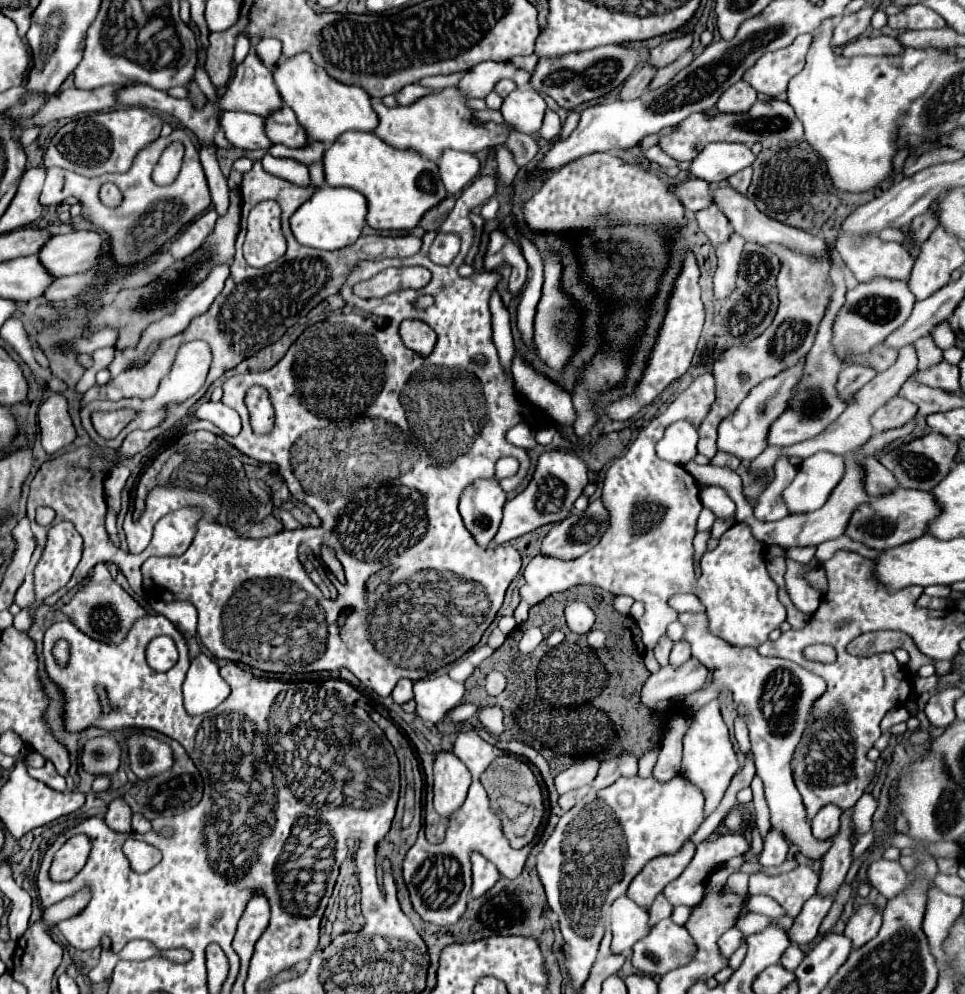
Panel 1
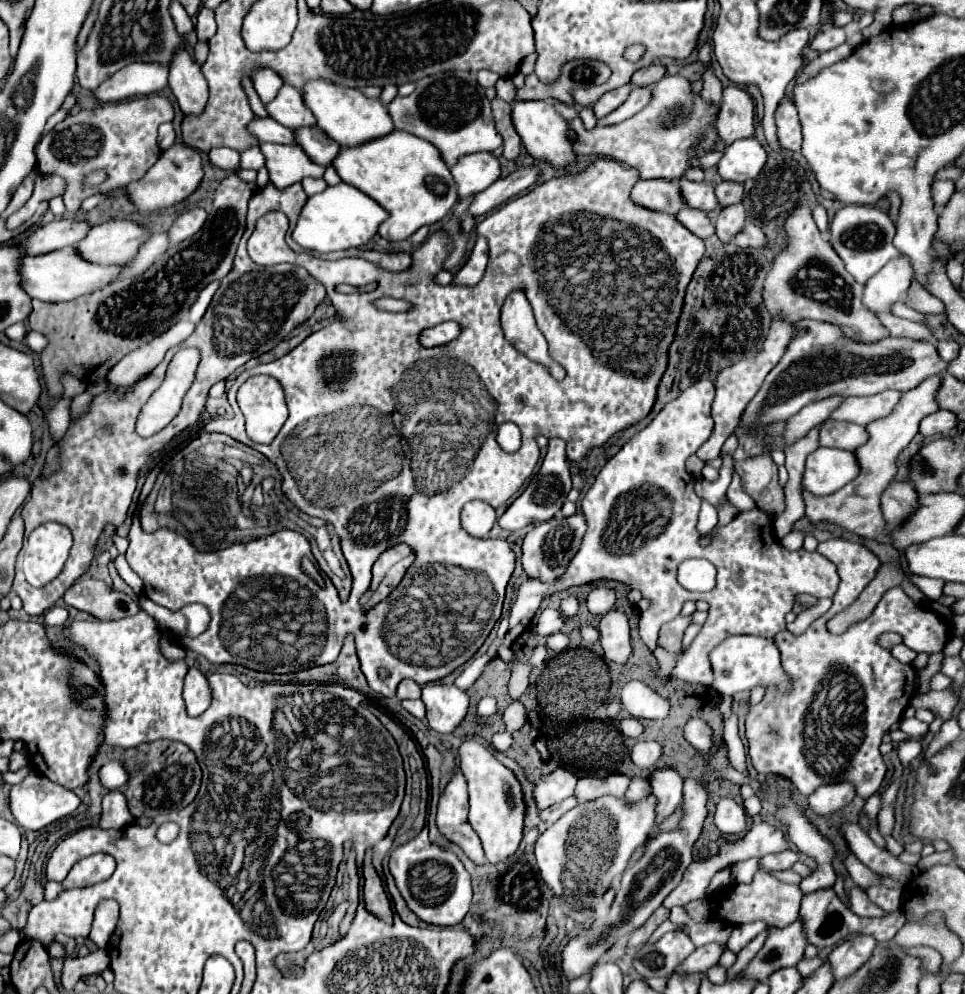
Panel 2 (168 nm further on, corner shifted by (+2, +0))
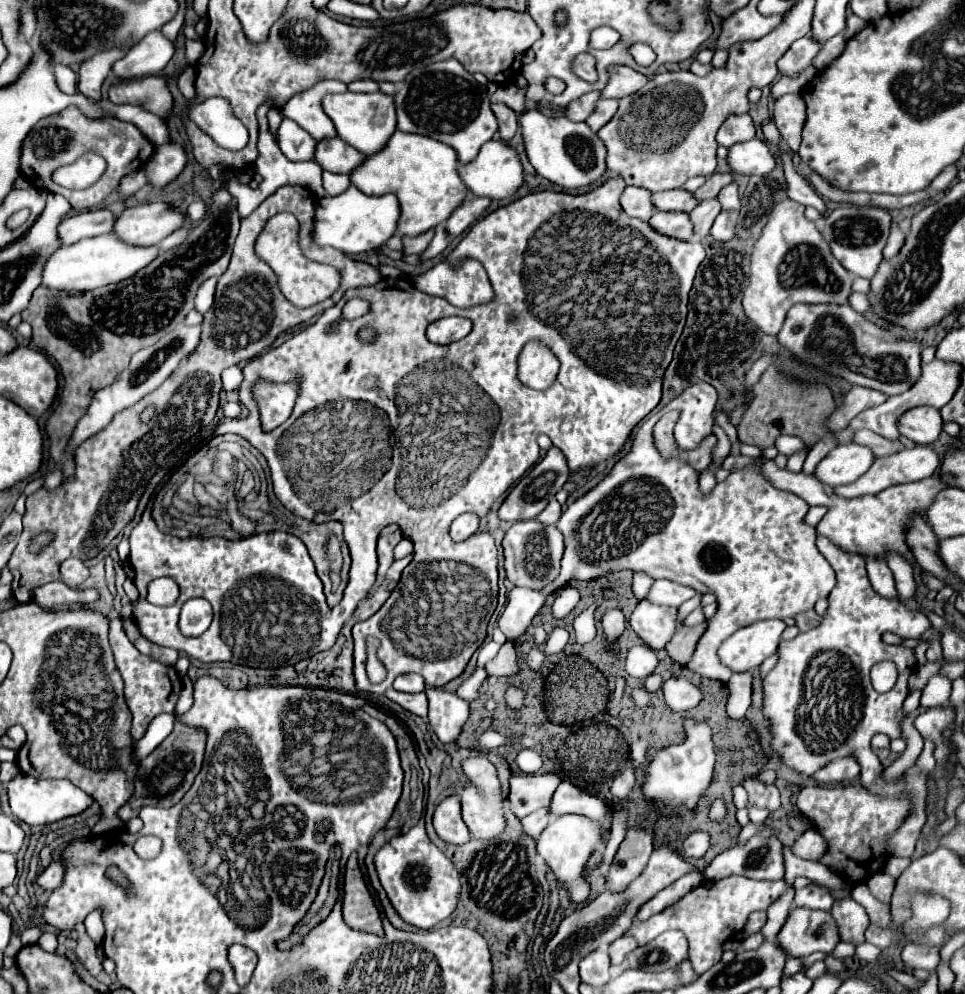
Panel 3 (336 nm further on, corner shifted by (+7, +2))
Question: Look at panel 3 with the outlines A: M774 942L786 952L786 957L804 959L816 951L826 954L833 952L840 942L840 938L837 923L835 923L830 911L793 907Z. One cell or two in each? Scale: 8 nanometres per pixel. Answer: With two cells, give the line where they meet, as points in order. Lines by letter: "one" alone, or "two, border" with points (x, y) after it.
A: one

